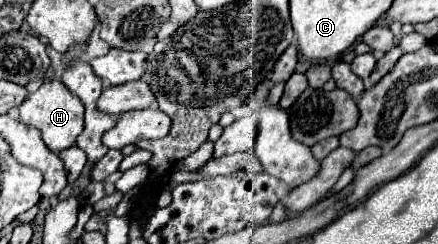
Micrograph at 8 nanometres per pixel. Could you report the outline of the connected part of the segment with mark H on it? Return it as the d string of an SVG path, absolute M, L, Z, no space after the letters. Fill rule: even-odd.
M50 79L26 97L26 101L20 105L20 119L24 125L36 127L42 133L42 141L46 143L46 147L50 147L54 153L60 153L66 147L76 145L76 139L82 133L84 125L84 105L62 85L60 79Z

